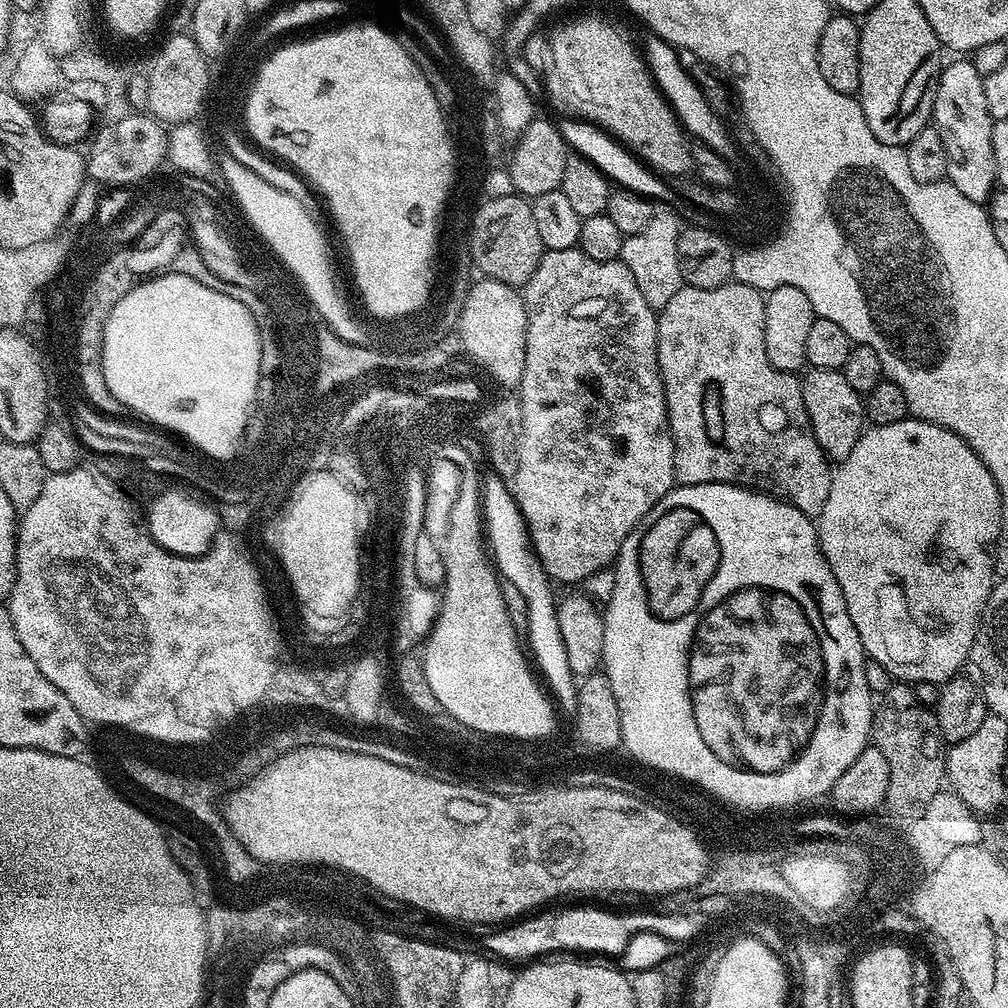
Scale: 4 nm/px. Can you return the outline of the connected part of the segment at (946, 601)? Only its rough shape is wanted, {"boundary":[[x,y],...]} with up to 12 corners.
{"boundary":[[868,426],[815,521],[865,657],[967,665],[1000,491],[958,434]]}

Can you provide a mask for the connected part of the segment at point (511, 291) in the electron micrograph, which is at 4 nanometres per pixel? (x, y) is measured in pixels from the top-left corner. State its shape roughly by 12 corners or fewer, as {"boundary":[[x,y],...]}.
{"boundary":[[497,280],[469,287],[464,338],[511,383],[526,354],[524,297]]}

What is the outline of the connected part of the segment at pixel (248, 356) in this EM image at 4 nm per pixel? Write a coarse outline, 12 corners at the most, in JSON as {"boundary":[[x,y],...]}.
{"boundary":[[177,274],[104,328],[104,377],[228,456],[260,377],[250,310]]}

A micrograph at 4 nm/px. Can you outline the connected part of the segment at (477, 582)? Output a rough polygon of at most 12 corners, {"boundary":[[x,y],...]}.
{"boundary":[[482,514],[448,532],[422,651],[459,721],[546,730],[537,677],[486,551]]}

